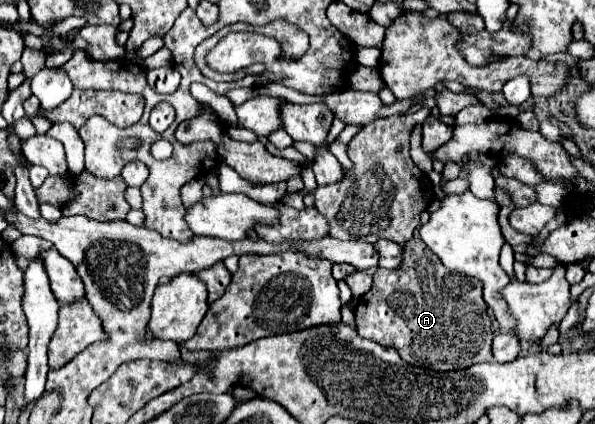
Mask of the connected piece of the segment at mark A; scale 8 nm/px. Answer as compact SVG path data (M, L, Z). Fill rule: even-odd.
M420 238L404 244L404 260L398 270L378 268L374 284L356 308L356 330L382 346L394 346L402 360L438 372L470 368L478 362L492 362L492 322L484 320L486 302L480 280L450 272L424 248Z

